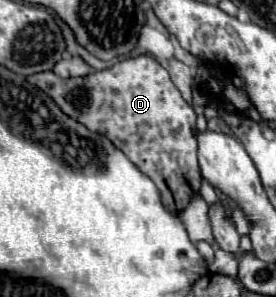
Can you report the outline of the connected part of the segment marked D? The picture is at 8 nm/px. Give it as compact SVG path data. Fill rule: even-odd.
M137 55L137 57L123 59L115 63L111 69L97 71L83 79L81 77L63 79L63 77L57 77L53 71L47 71L47 73L29 75L27 81L39 87L41 91L45 91L65 115L83 123L87 129L105 135L119 151L123 151L139 167L139 171L145 173L157 185L165 209L177 215L195 197L199 197L199 189L203 183L203 177L197 165L197 143L193 137L193 125L195 125L197 115L193 107L185 103L185 99L173 85L169 73L155 59L147 59L147 57L149 55Z

